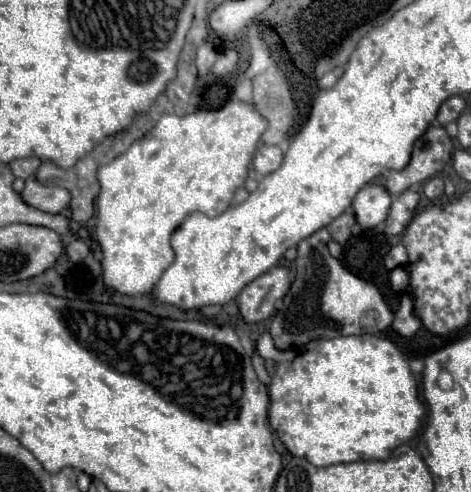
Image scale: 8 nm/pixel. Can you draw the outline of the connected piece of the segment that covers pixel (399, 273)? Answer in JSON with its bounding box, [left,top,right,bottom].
[389,268,409,292]

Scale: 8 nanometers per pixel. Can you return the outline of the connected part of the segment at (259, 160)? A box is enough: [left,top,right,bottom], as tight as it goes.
[253,146,283,176]

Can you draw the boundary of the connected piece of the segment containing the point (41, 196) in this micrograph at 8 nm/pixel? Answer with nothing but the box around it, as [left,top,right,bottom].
[21,178,69,214]

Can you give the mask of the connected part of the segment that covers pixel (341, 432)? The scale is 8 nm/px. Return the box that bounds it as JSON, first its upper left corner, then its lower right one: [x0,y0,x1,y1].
[269,334,427,466]

